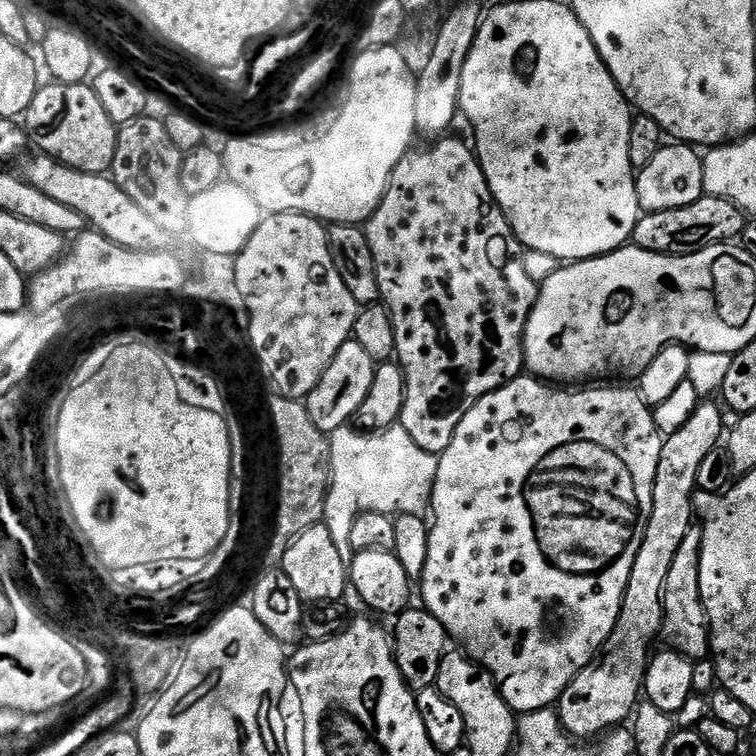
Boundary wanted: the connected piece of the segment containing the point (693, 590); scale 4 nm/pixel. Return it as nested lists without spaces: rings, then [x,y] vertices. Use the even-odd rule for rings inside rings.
[[[693,530],[686,538],[682,538],[682,546],[678,546],[678,554],[674,554],[674,566],[670,566],[670,574],[664,587],[664,627],[663,639],[668,639],[667,647],[695,662],[707,660],[710,656],[710,637],[708,635],[708,619],[704,613],[704,604],[700,601],[700,551],[703,535]]]

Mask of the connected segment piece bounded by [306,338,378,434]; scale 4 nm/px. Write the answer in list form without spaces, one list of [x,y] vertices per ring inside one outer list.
[[[349,338],[340,347],[330,366],[326,366],[318,386],[314,386],[314,390],[306,397],[308,413],[320,432],[331,434],[357,419],[362,402],[366,402],[366,394],[370,394],[377,367],[377,361],[372,360],[362,346],[358,346],[355,338]]]

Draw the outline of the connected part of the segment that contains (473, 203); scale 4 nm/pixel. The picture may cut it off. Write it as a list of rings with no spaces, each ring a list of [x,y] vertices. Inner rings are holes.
[[[445,138],[437,140],[431,145],[429,152],[409,151],[408,155],[398,162],[394,174],[388,183],[386,194],[374,210],[374,214],[366,221],[366,231],[370,242],[370,254],[374,254],[374,270],[378,274],[378,290],[382,307],[388,312],[388,318],[394,330],[394,342],[396,343],[395,359],[404,371],[404,401],[402,402],[402,414],[398,421],[399,427],[414,438],[414,446],[426,450],[436,457],[440,457],[454,442],[454,434],[462,422],[464,415],[486,394],[498,390],[503,384],[508,383],[514,377],[521,375],[524,350],[522,341],[524,331],[528,325],[528,316],[532,307],[536,304],[538,286],[530,280],[523,265],[522,245],[512,232],[510,222],[504,216],[504,211],[496,204],[488,183],[484,177],[484,171],[476,158],[475,151],[468,148],[460,140]]]

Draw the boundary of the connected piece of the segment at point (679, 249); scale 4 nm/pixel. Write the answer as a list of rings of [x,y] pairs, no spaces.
[[[705,195],[677,212],[641,215],[634,226],[631,243],[637,248],[663,256],[689,256],[715,244],[735,241],[746,225],[745,213],[726,200]]]

